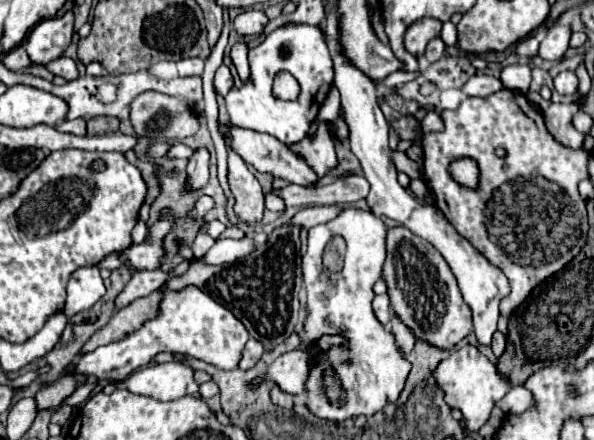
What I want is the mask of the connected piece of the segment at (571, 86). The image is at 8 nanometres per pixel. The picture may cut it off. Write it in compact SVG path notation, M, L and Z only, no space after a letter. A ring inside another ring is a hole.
M566 70L566 72L560 72L556 78L554 78L554 88L560 92L560 94L576 94L578 90L578 78L574 72Z

